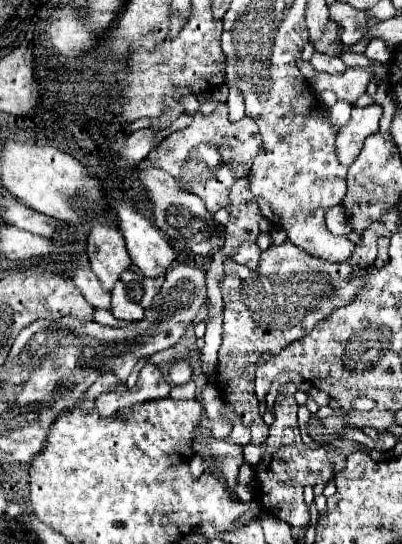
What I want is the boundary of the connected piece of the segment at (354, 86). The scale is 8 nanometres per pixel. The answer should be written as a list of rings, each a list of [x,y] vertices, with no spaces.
[[[370,61],[368,67],[346,67],[346,71],[340,75],[330,75],[320,71],[312,79],[312,89],[314,93],[322,93],[328,89],[336,93],[340,101],[346,101],[352,105],[362,93],[366,93],[370,79],[376,75],[376,69],[378,69],[378,63]]]

